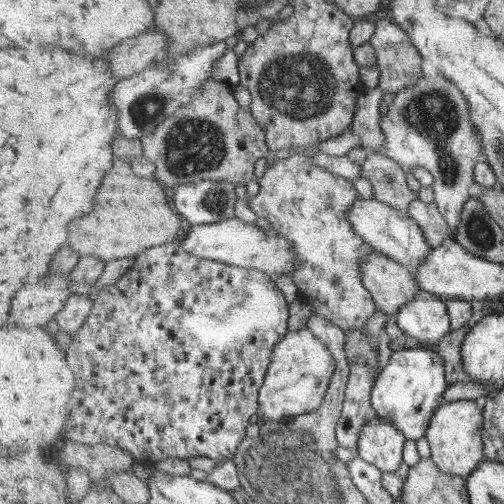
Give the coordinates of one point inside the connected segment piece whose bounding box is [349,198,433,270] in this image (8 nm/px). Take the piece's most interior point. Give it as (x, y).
(398, 235)

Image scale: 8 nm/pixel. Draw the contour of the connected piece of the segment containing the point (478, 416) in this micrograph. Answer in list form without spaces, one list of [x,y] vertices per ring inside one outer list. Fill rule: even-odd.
[[[461,400],[442,405],[433,415],[425,436],[437,467],[449,475],[461,476],[464,479],[471,477],[485,460],[484,426],[485,410],[482,400]]]

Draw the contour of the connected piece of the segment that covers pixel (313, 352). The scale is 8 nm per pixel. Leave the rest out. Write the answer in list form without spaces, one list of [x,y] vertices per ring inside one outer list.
[[[306,327],[297,332],[288,332],[287,336],[276,346],[264,386],[260,388],[259,414],[266,416],[269,422],[273,420],[280,422],[290,417],[317,411],[324,403],[325,396],[327,396],[333,372],[335,372],[335,358],[333,358],[329,348],[325,348],[325,344],[319,340],[316,334],[313,334]]]

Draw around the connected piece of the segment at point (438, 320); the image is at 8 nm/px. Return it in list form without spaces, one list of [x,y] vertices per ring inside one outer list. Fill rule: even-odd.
[[[424,290],[419,291],[412,301],[403,304],[396,314],[396,323],[405,335],[417,339],[421,346],[432,348],[440,344],[440,341],[452,331],[452,320],[446,300]]]

